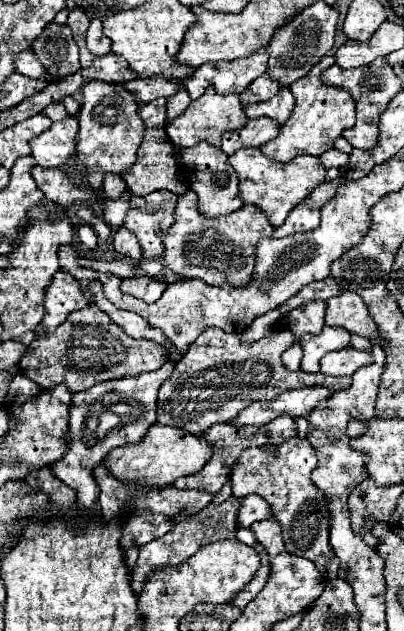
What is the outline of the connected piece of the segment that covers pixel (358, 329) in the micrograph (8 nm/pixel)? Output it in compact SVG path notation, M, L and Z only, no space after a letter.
M344 290L340 296L328 300L326 310L326 324L328 326L342 326L352 334L364 336L370 342L382 346L382 338L378 336L378 326L374 324L368 308L360 296L354 292Z

